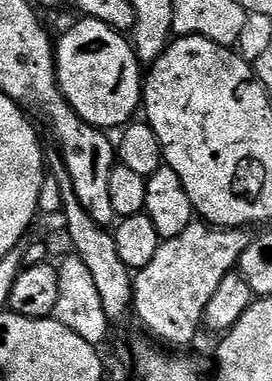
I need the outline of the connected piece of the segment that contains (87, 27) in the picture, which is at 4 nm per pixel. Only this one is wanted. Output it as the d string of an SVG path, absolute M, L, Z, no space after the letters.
M87 19L77 22L73 29L65 31L61 41L55 42L56 81L82 120L105 131L119 130L129 124L141 108L142 66L125 34L114 32L106 23Z

